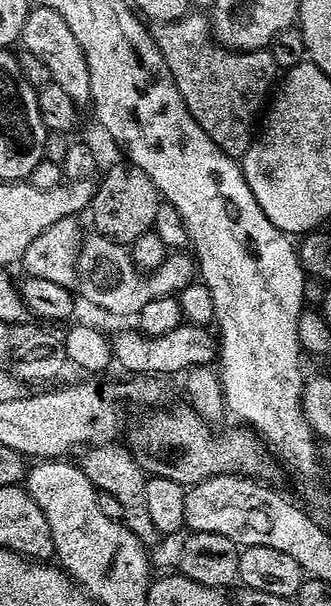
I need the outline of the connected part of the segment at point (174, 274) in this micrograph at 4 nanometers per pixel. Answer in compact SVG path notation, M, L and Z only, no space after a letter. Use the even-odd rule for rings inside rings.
M99 234L91 235L85 235L80 245L80 257L76 263L76 288L81 297L84 295L94 307L104 312L135 317L142 306L146 306L146 302L185 288L187 284L193 283L197 275L198 265L188 254L169 254L154 271L145 274L132 261L131 251L125 245Z

